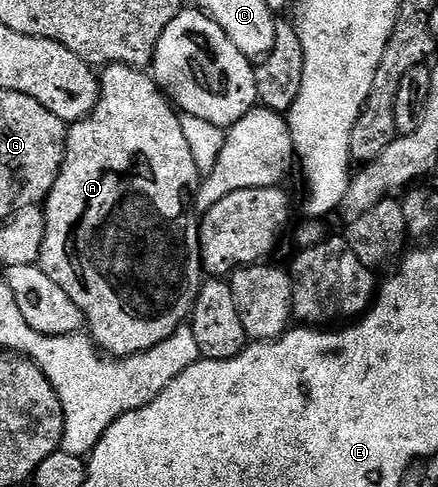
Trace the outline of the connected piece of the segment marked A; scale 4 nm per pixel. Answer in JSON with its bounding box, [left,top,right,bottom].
[40,63,204,357]

